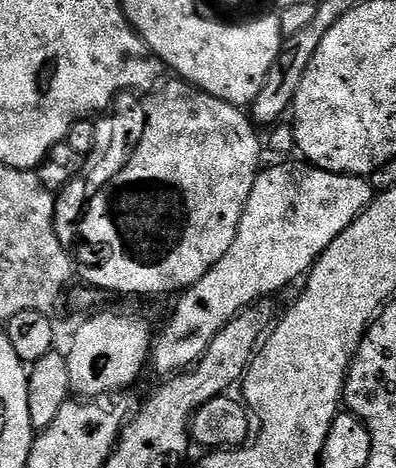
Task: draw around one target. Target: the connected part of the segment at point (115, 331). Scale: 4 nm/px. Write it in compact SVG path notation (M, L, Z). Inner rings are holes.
M111 308L108 312L99 312L96 311L94 314L96 316L91 316L88 320L83 320L79 324L79 329L75 332L75 337L71 340L71 349L66 349L65 355L67 361L69 362L69 382L71 383L72 393L79 398L94 398L96 396L111 396L112 394L118 393L115 392L118 388L127 388L139 375L143 372L143 367L146 369L149 364L149 357L153 347L153 331L151 332L151 324L142 316L139 312L134 312L131 308Z

